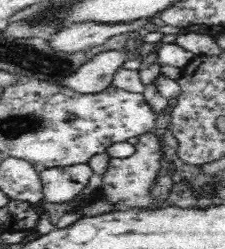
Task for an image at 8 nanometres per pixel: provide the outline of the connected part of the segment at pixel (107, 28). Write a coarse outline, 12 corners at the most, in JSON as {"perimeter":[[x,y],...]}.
{"perimeter":[[152,16],[130,23],[86,21],[56,32],[56,50],[97,51],[110,37],[139,31]]}

